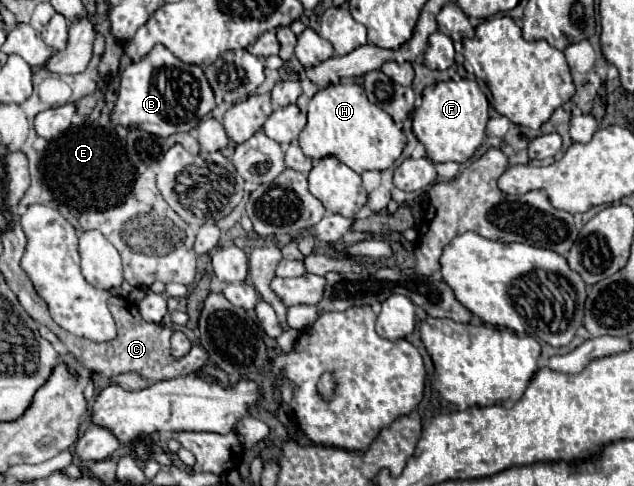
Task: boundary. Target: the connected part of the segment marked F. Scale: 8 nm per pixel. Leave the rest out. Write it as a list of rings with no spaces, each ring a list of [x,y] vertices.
[[[462,78],[436,83],[424,89],[422,105],[414,111],[412,129],[418,141],[426,147],[426,157],[434,163],[464,163],[468,161],[478,145],[484,141],[486,123],[489,120],[489,102],[474,79]]]

